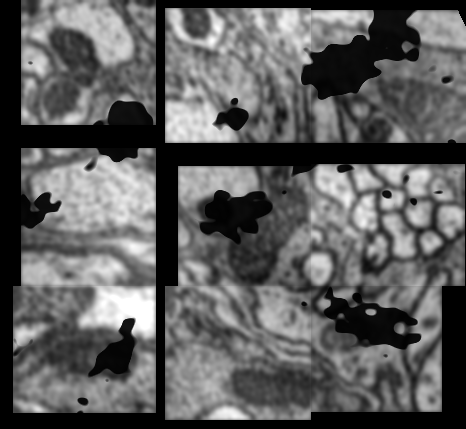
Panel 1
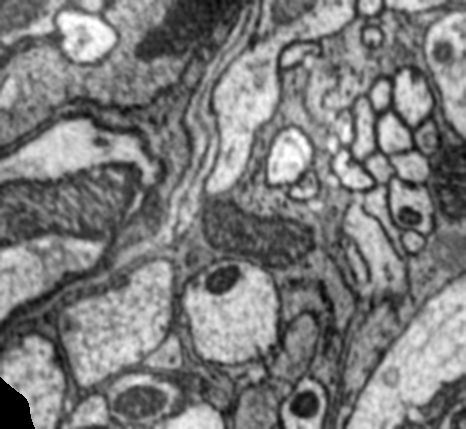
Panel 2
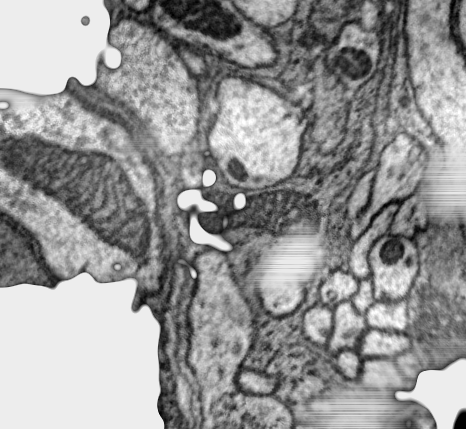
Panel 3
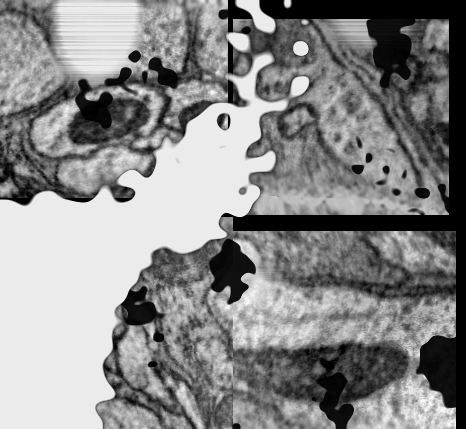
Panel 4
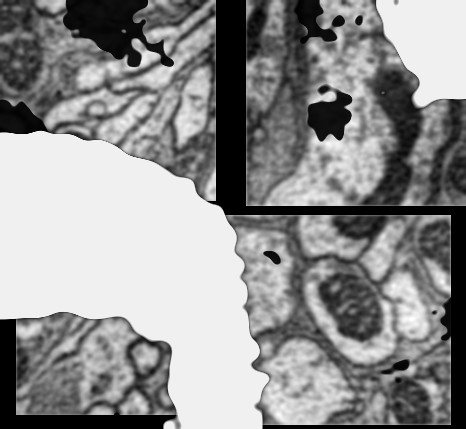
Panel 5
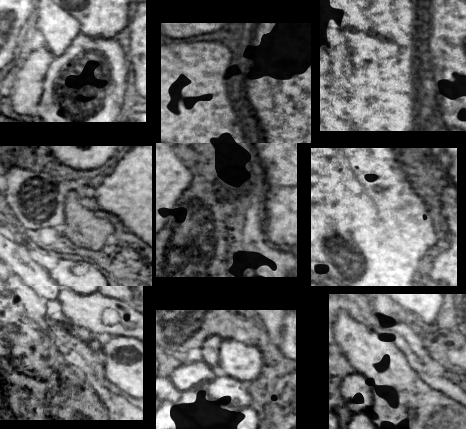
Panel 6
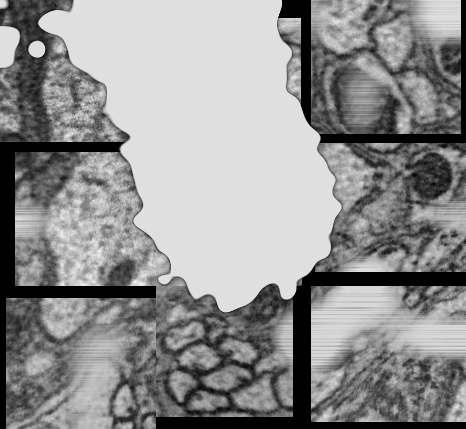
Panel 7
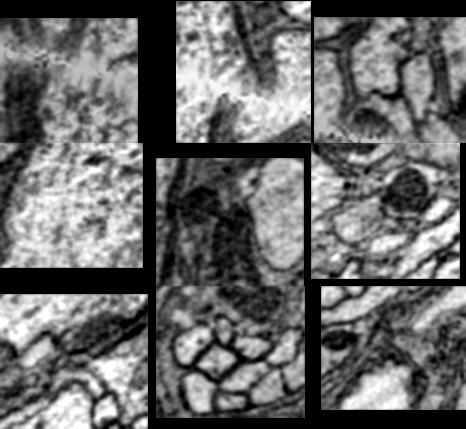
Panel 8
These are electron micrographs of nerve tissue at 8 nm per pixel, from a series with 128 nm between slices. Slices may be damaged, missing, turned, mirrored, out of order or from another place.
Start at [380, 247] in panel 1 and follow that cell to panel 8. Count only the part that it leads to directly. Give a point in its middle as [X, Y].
[217, 361]

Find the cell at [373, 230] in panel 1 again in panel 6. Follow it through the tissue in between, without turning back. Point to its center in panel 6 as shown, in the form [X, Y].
[190, 375]

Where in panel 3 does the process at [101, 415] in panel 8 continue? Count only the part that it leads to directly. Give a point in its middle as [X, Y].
[255, 383]

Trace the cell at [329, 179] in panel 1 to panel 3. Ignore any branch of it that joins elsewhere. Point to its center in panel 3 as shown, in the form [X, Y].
[400, 177]

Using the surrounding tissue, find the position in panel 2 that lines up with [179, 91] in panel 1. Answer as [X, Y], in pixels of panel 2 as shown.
[249, 365]

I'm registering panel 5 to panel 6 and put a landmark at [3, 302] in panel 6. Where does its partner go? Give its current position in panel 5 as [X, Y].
[205, 87]

